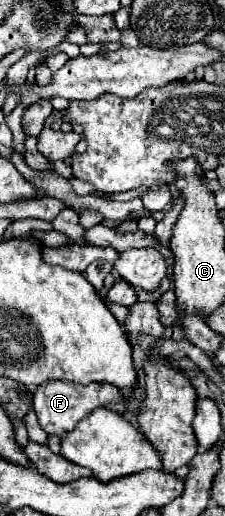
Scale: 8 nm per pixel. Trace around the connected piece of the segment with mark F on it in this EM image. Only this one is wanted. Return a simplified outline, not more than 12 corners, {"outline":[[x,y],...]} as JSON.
{"outline":[[49,380],[33,394],[47,434],[125,402],[113,384]]}

